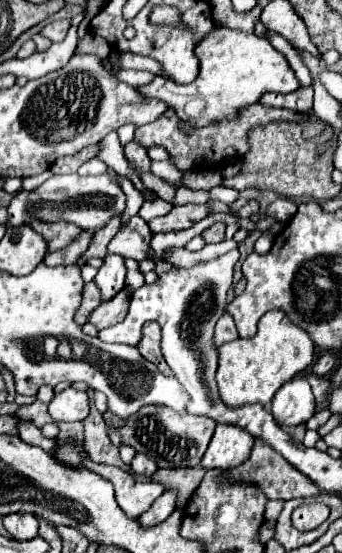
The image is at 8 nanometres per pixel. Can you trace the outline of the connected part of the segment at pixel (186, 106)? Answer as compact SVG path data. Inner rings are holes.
M216 27L198 43L196 55L200 59L200 75L194 83L170 87L168 79L156 77L150 85L138 89L142 91L142 97L168 101L178 117L192 127L206 127L214 121L230 121L242 109L258 103L264 93L292 93L302 87L286 57L278 53L270 41L258 35L254 39L252 33Z

